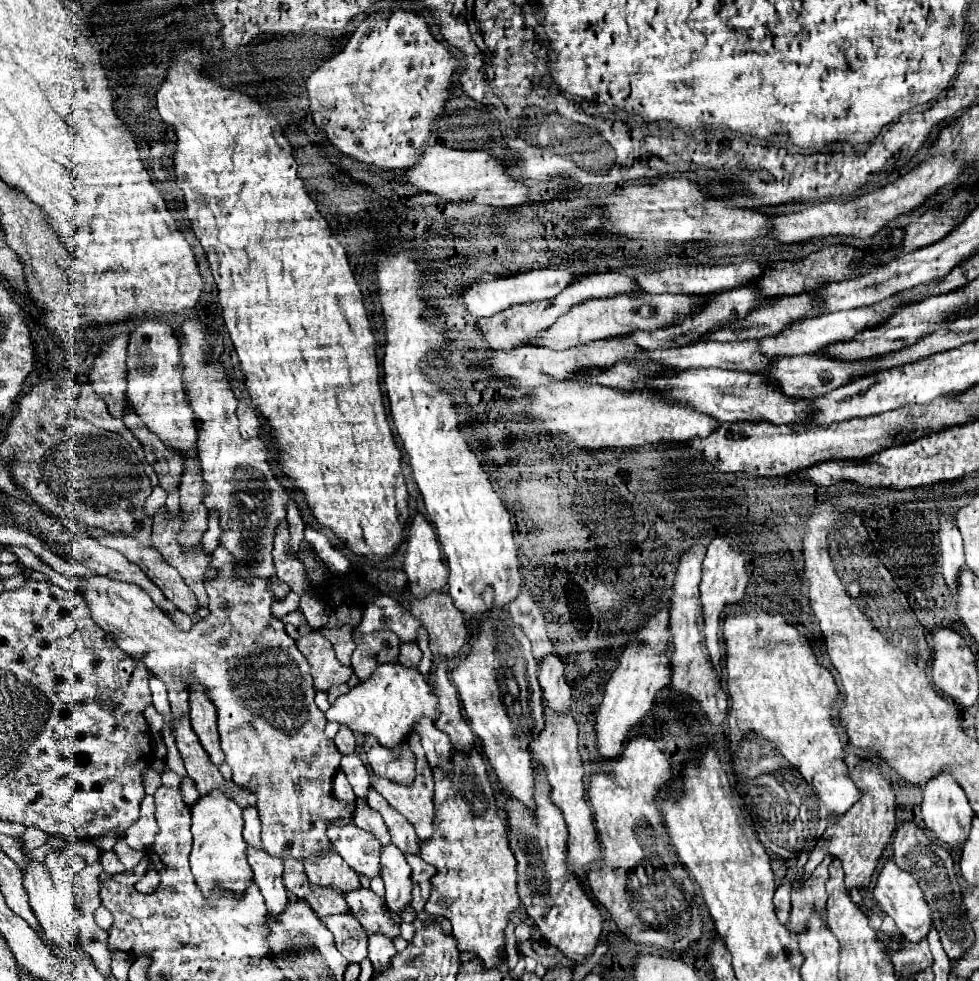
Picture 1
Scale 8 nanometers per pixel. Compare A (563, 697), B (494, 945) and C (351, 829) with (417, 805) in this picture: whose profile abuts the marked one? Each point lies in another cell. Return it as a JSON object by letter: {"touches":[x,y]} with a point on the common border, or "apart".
{"A":"apart","B":{"touches":[432,806]},"C":"apart"}

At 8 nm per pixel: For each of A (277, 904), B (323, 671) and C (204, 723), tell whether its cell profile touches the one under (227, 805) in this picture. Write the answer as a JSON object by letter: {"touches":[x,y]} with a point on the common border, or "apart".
{"A":{"touches":[248,863]},"B":"apart","C":"apart"}

